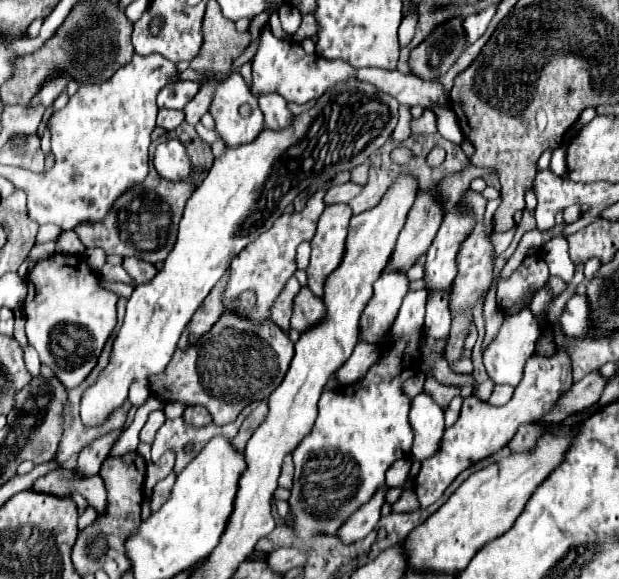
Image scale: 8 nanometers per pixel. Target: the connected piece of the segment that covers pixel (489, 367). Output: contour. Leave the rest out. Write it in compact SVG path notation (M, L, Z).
M529 307L521 309L517 315L505 317L497 337L483 351L483 365L485 365L489 379L493 379L495 383L507 383L507 385L517 387L521 381L525 361L535 353L535 345L549 325L551 323L543 323L539 317L535 317Z

